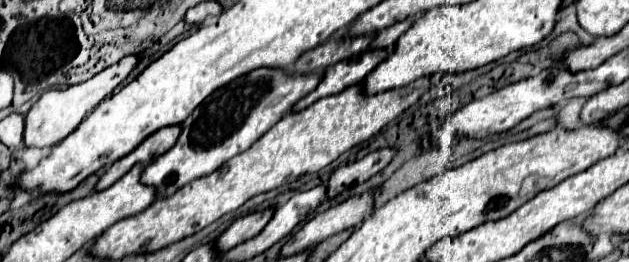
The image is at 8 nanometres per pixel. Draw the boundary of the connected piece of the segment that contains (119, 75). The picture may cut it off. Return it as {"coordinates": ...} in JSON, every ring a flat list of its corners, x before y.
{"coordinates":[[126,55,122,61,118,61,116,65,100,71,98,75,94,75,92,79,84,81,84,83,78,83,78,85,72,85,68,87,66,91,46,91,34,105,32,109,28,111,26,115,26,129,24,129,24,145,26,147,38,147,38,149,44,149,44,147,54,147,58,145,60,141,64,141,80,123,82,119,86,117,86,113,90,109,94,109,102,99,106,99,130,73,132,69,140,63,140,57,138,55]]}

